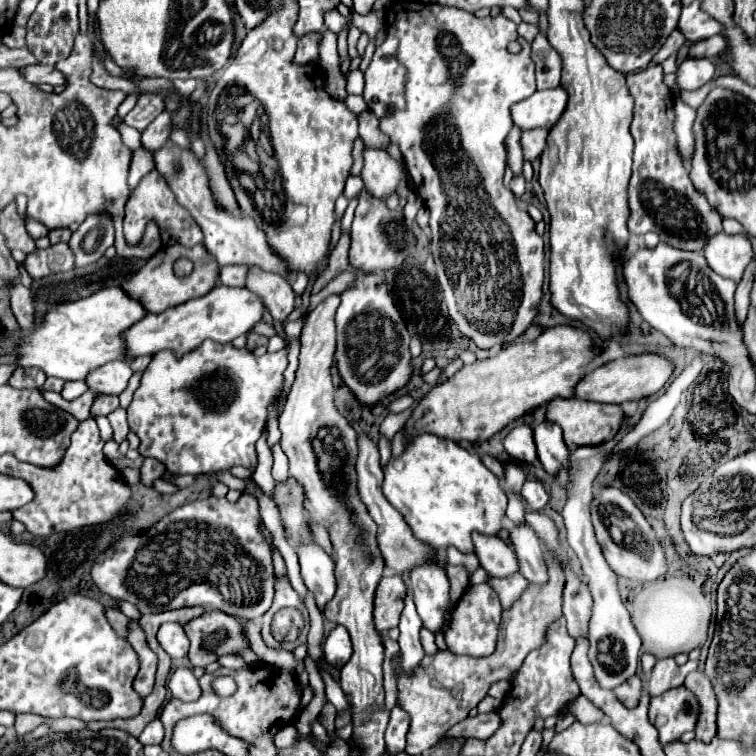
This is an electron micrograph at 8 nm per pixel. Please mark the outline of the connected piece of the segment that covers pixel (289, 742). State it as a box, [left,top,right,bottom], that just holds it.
[274,724,298,748]

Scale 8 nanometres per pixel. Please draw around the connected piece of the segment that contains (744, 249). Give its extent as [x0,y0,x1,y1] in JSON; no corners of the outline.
[704,232,752,282]

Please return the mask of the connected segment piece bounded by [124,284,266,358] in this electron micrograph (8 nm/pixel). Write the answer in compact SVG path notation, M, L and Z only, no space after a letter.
M216 286L202 298L188 300L186 304L168 308L160 314L148 314L140 322L136 322L128 332L124 334L126 350L130 358L142 356L142 354L156 354L160 350L172 350L178 356L184 352L200 346L206 338L214 342L232 342L238 336L248 334L266 312L264 300L250 292L248 288L230 288L230 286Z

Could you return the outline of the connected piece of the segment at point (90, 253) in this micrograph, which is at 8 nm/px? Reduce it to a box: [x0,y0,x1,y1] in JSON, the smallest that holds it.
[68,216,114,268]

